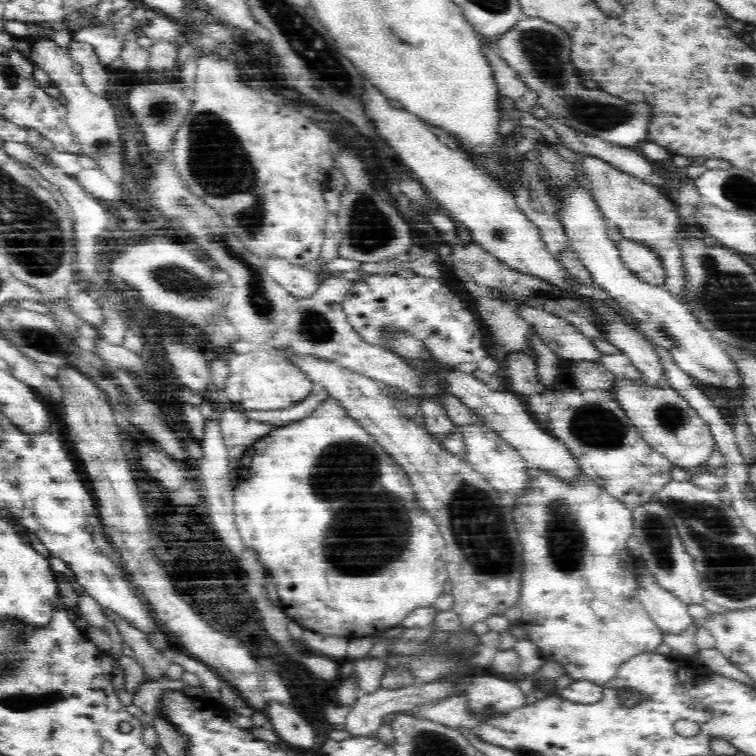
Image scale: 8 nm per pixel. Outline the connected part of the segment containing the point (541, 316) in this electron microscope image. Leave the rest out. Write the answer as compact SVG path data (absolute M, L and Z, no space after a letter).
M526 304L520 306L520 316L532 323L538 338L560 358L574 362L598 361L598 349L591 339L578 331L566 319L542 308L526 306Z

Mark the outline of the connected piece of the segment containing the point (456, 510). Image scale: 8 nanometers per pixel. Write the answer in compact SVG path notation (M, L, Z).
M284 342L282 344L282 350L276 350L276 352L282 352L284 356L288 357L294 365L296 365L303 373L313 382L319 390L322 390L328 396L332 397L334 400L338 401L338 404L344 408L346 414L353 418L366 432L373 437L373 439L380 445L387 454L392 455L401 467L406 471L406 474L409 475L409 482L412 483L416 498L421 503L421 506L424 507L432 518L437 522L437 525L441 529L441 532L447 542L447 560L449 565L449 580L452 582L452 589L450 597L453 600L453 612L456 612L462 619L462 623L470 624L477 623L479 621L485 621L488 616L498 614L504 615L506 610L509 610L511 607L514 607L518 600L520 599L521 594L521 580L524 572L523 565L523 546L518 538L518 533L514 529L514 518L512 518L512 512L510 512L510 505L504 506L498 497L498 491L494 488L489 480L485 480L482 475L474 470L463 458L463 456L456 455L449 450L446 450L444 446L441 445L438 440L436 440L432 435L429 434L429 431L422 425L422 423L417 422L416 418L410 418L408 414L404 413L404 410L401 410L401 407L397 405L396 399L388 395L382 386L382 382L374 378L370 378L365 374L360 374L356 370L352 370L348 366L342 366L337 359L334 358L324 358L321 354L308 354L307 352L301 352L301 350L293 350L293 345L289 342Z

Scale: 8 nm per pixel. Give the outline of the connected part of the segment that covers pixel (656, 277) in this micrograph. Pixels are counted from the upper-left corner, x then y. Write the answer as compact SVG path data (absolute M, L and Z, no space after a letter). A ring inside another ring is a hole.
M622 236L617 245L630 270L648 282L664 284L667 277L666 260L662 259L662 252L652 242L638 242L636 238Z

